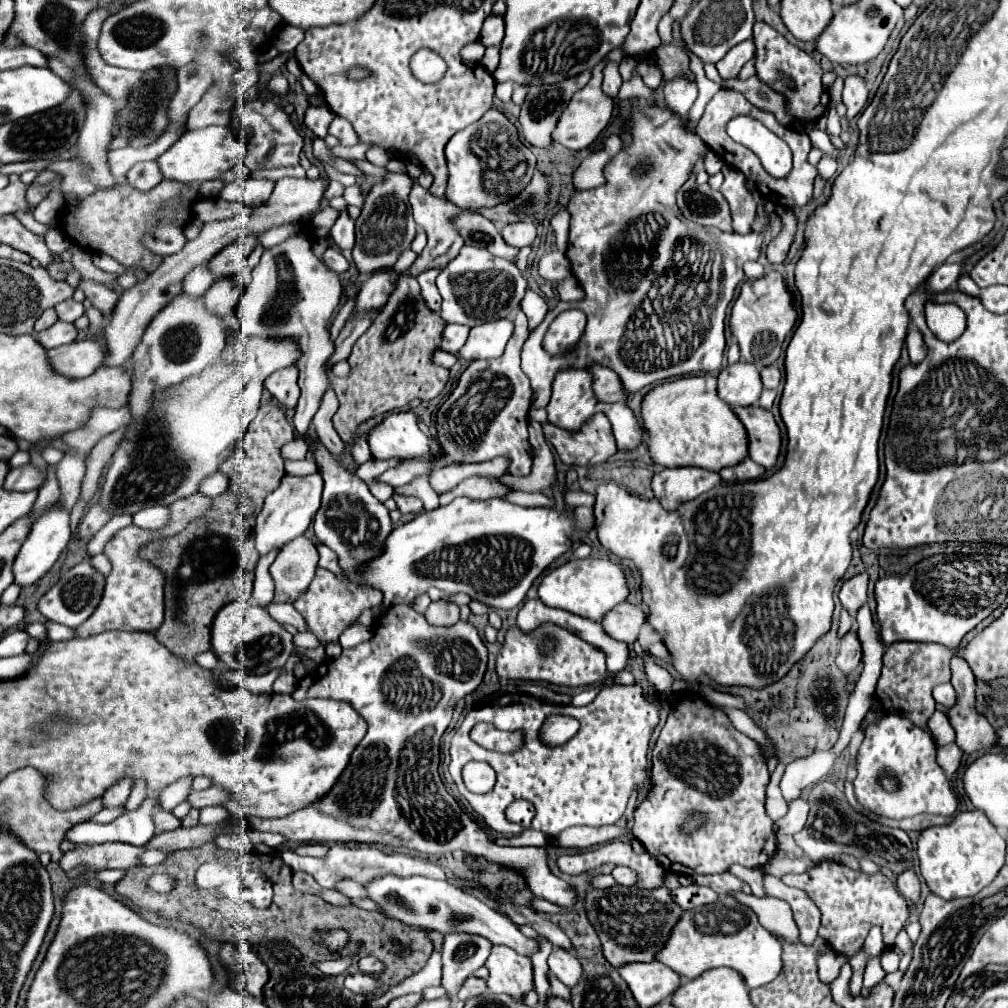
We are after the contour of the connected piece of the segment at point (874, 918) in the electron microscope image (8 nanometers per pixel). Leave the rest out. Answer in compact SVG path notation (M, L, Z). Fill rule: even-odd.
M822 861L806 873L784 875L782 881L790 887L802 889L816 903L822 913L818 935L826 939L826 943L846 959L852 959L862 949L864 939L874 925L882 929L884 947L894 947L894 939L908 919L908 905L904 897L900 897L894 883L882 873L870 875L836 861Z

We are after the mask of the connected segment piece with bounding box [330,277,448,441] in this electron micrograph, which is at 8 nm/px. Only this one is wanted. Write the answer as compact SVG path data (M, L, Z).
M400 277L380 315L354 343L348 357L350 375L330 379L330 385L340 401L332 423L342 441L352 441L352 431L362 421L396 407L404 407L412 399L430 401L444 389L448 381L448 369L430 363L430 353L440 345L442 329L444 321L440 315L428 313L428 309L424 309L424 303L420 305L420 287L416 279Z

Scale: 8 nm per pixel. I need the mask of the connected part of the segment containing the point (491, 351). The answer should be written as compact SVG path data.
M498 319L492 323L484 323L470 329L468 341L460 349L460 357L464 361L476 359L494 359L504 353L504 347L512 335L512 319Z

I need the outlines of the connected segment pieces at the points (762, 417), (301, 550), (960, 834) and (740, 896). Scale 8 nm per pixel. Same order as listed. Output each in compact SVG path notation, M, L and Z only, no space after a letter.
M736 407L736 417L748 433L748 457L764 469L774 467L780 453L780 429L772 411L762 407Z
M296 537L288 541L276 561L270 567L270 575L276 583L274 603L294 603L302 593L308 591L316 575L318 551L308 537Z
M966 811L954 817L950 825L930 827L922 831L916 847L920 873L930 891L942 899L970 897L990 885L1004 865L1006 841L982 811Z
M730 893L730 895L738 903L744 903L748 909L752 909L758 915L760 925L764 925L768 931L798 941L796 923L792 921L792 911L786 901L780 901L776 897L754 897L744 893Z

